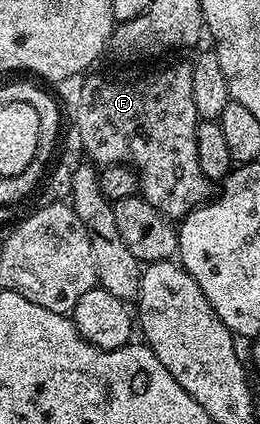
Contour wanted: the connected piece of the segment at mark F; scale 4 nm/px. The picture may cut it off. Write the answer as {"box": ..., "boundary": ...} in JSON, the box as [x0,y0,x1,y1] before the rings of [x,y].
{"box":[77,62,211,220],"boundary":[[[177,62],[150,74],[137,74],[134,78],[104,78],[101,74],[92,74],[84,79],[81,103],[77,106],[77,138],[81,141],[77,142],[84,157],[89,157],[86,159],[98,167],[132,166],[137,171],[140,197],[171,220],[186,218],[195,208],[210,201],[211,179],[203,176],[203,168],[199,168],[199,151],[195,149],[199,119],[195,100],[191,97],[190,63]]]}

